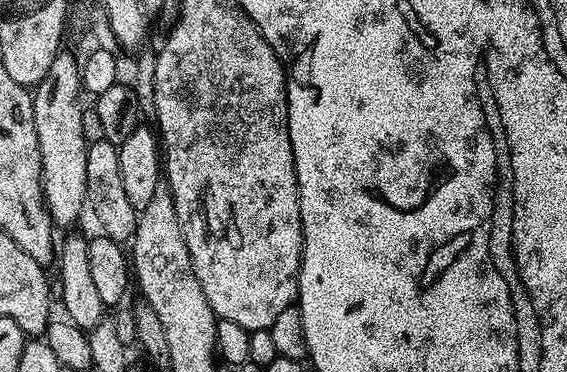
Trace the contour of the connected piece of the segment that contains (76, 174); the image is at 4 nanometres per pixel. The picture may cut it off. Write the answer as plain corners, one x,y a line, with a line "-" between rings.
68,50
58,52
51,70
36,85
33,92
33,121
35,134
39,134
39,158
41,159
41,189
49,216
58,229
68,229
86,211
85,191
87,190
87,150
89,144
83,138
83,89
81,87
81,65
78,57
73,57

